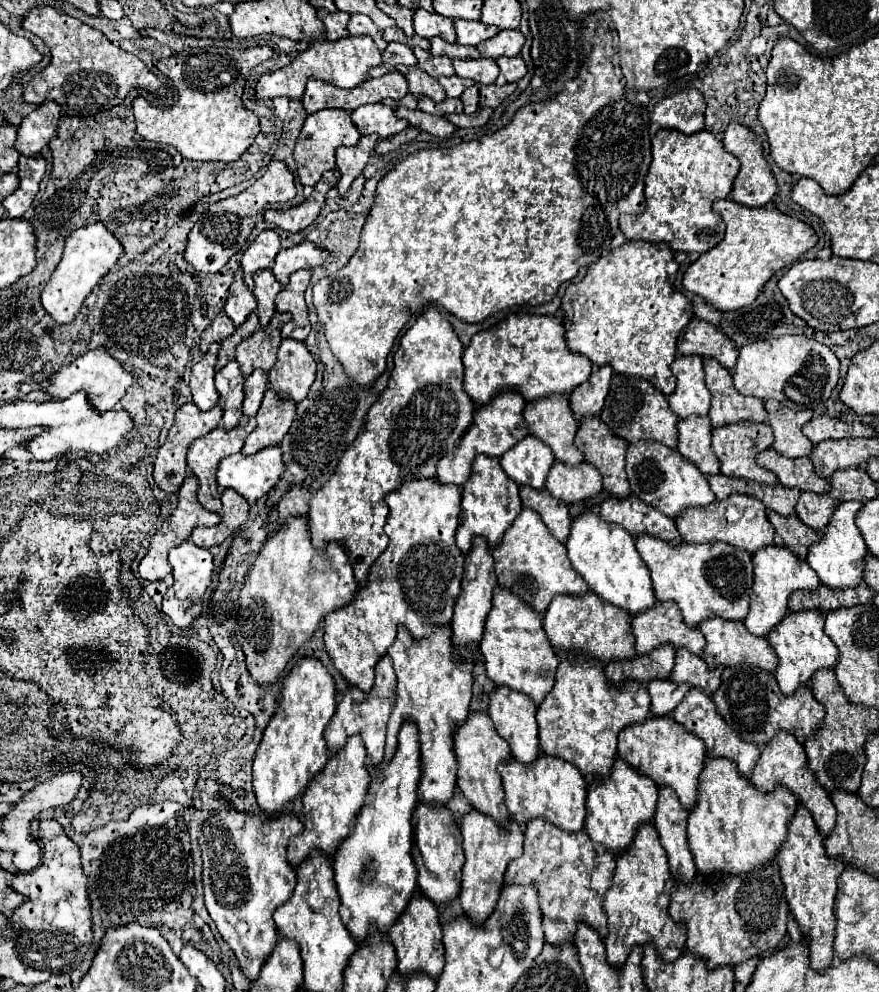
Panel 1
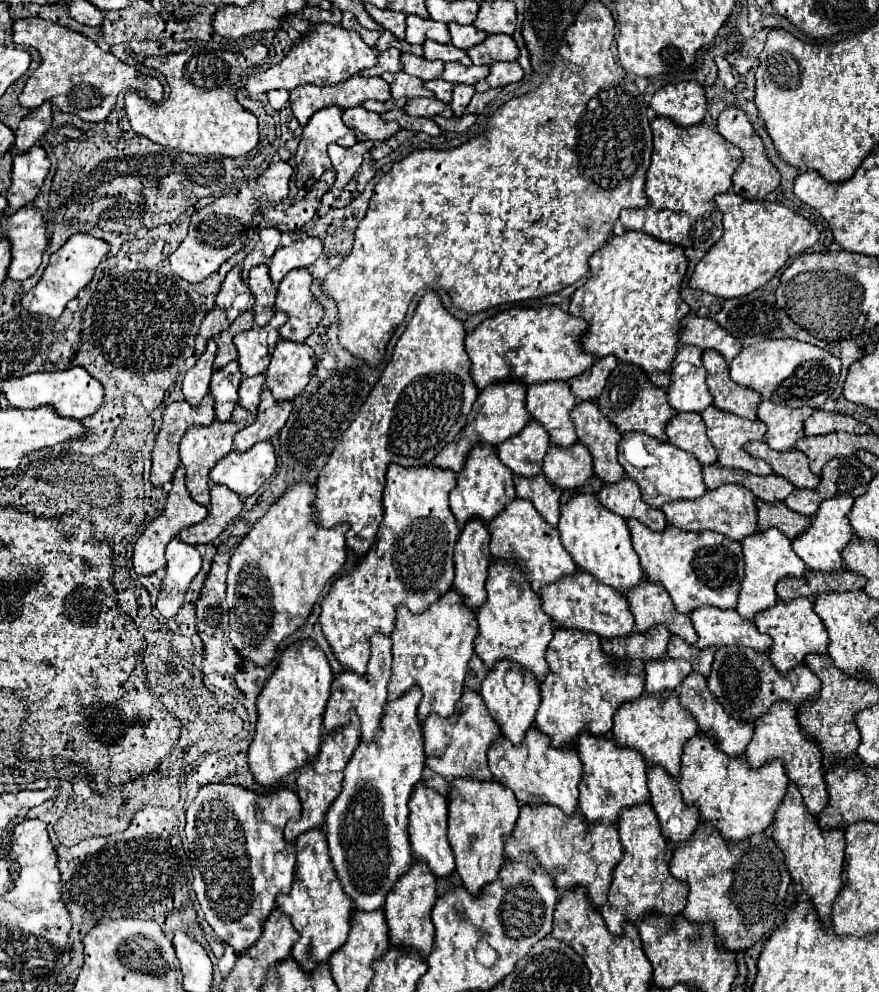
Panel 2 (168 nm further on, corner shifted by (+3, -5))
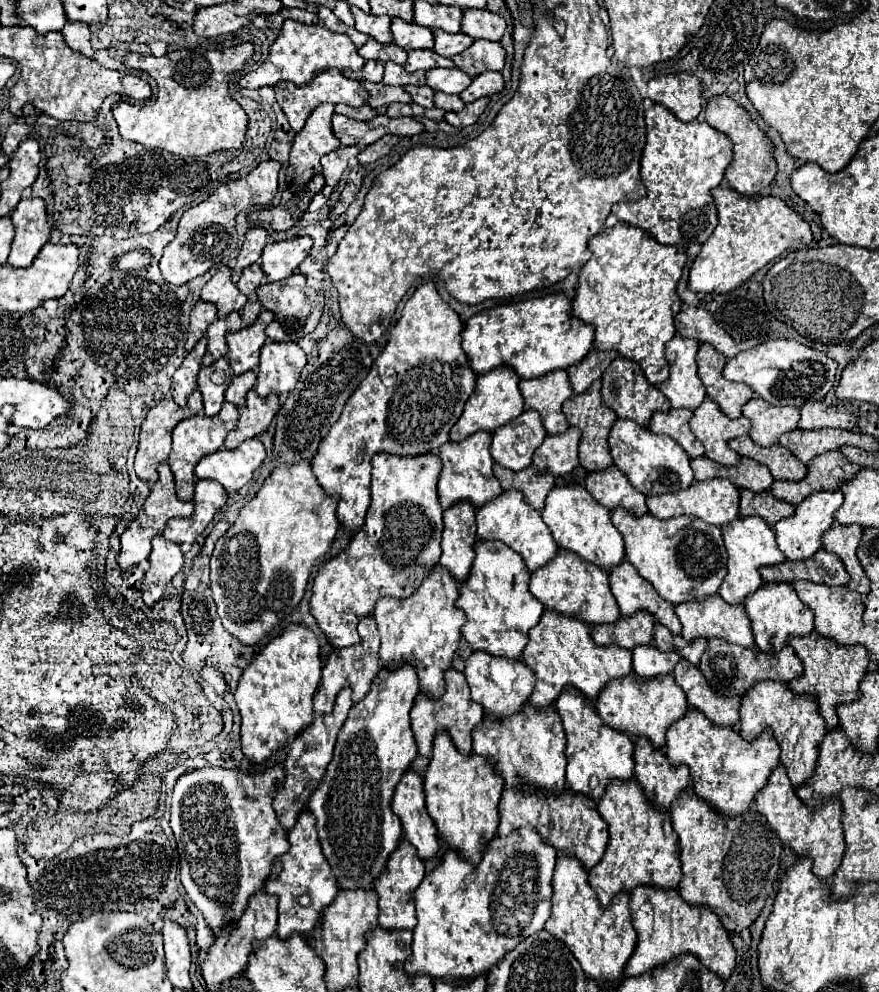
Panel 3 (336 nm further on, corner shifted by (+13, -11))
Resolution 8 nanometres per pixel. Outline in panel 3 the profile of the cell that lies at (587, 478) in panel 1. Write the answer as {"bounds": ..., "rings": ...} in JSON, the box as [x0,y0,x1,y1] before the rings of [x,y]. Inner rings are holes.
{"bounds":[533,427,581,477],"rings":[[[569,427],[563,435],[547,435],[541,447],[533,455],[533,467],[537,471],[549,471],[553,477],[569,475],[577,465],[577,447],[581,431]]]}

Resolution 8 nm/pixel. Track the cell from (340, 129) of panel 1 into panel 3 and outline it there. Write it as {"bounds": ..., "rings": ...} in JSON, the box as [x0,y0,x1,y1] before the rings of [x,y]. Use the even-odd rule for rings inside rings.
{"bounds":[285,103,341,193],"rings":[[[323,103],[309,115],[305,127],[297,133],[291,147],[289,167],[285,171],[287,189],[291,193],[299,193],[311,181],[313,175],[321,173],[319,159],[325,153],[337,151],[341,147],[341,143],[333,135],[331,117],[333,105]]]}

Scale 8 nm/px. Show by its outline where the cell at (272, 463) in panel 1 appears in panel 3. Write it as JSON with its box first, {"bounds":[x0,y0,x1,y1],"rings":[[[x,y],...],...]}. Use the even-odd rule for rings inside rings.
{"bounds":[195,439,263,493],"rings":[[[247,439],[233,451],[219,449],[213,455],[201,459],[201,463],[195,467],[195,475],[197,479],[217,481],[225,487],[225,491],[233,493],[253,479],[253,473],[263,463],[263,459],[263,443],[259,439]]]}

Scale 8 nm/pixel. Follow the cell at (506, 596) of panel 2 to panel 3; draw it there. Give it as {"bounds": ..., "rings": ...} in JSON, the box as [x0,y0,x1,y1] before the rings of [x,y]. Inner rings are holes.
{"bounds":[457,543,545,659],"rings":[[[475,543],[475,563],[469,573],[469,581],[461,585],[457,607],[461,607],[467,615],[467,623],[463,625],[463,637],[473,651],[487,651],[495,657],[521,659],[525,645],[529,643],[529,629],[535,627],[545,613],[545,607],[533,599],[529,593],[529,571],[525,571],[525,563],[521,563],[521,555],[513,549],[503,547],[503,543]]]}

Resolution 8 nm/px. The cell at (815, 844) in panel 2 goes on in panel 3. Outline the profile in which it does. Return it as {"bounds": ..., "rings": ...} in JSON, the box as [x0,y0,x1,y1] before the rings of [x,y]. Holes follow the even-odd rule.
{"bounds":[757,767,843,883],"rings":[[[777,767],[773,775],[769,777],[769,783],[765,785],[763,791],[757,793],[757,811],[767,817],[771,829],[779,837],[785,849],[789,849],[795,857],[809,857],[813,861],[813,875],[821,879],[821,883],[831,883],[833,873],[837,871],[841,857],[843,857],[843,825],[841,825],[841,801],[833,797],[833,805],[825,805],[821,809],[807,809],[801,799],[797,799],[793,785],[789,783],[785,769]]]}

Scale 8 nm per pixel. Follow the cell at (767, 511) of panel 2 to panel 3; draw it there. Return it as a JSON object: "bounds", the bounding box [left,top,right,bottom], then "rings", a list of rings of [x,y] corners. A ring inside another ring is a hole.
{"bounds":[741,489,795,527],"rings":[[[741,489],[741,517],[759,515],[765,519],[769,527],[775,527],[781,519],[787,519],[795,513],[795,507],[789,503],[781,503],[773,499],[771,493],[753,493]]]}

